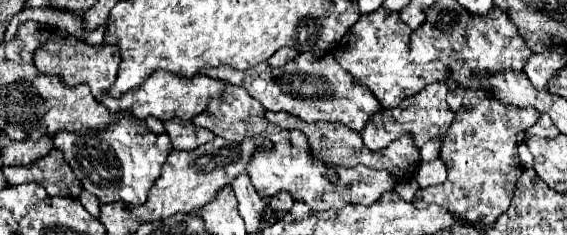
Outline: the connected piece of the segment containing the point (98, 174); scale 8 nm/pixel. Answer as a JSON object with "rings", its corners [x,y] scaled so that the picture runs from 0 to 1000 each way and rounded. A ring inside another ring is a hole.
{"rings":[[[212,498],[208,523],[190,532],[183,557],[180,549],[145,549],[145,557],[102,557],[95,583],[95,626],[109,643],[116,694],[127,711],[131,745],[138,753],[138,770],[145,779],[145,796],[152,813],[159,813],[162,830],[169,830],[176,847],[176,864],[198,864],[198,855],[219,855],[222,881],[240,881],[250,872],[257,855],[257,830],[268,796],[268,779],[275,770],[275,753],[282,745],[282,711],[289,702],[296,651],[300,651],[300,583],[293,566],[275,574],[268,557],[261,557],[257,523],[240,506],[240,498]]]}

